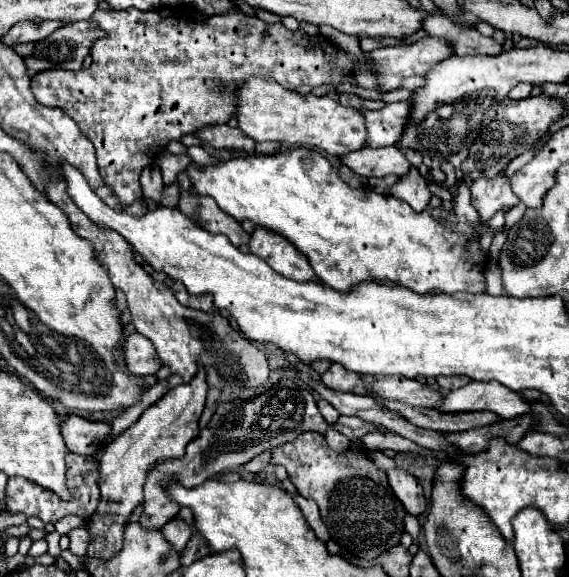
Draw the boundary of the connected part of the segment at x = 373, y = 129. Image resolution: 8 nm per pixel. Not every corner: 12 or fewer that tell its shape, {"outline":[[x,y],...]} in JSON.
{"outline":[[407,102],[365,110],[365,146],[397,144],[409,116]]}

